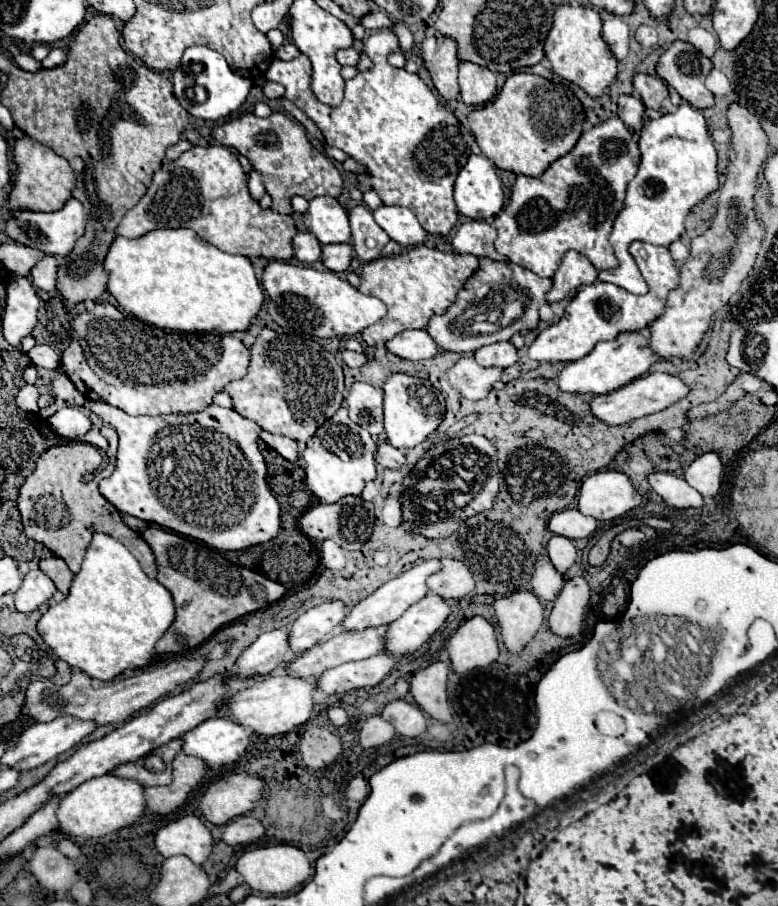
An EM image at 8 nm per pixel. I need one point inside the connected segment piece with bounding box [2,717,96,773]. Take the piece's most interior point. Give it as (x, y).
(43, 741)

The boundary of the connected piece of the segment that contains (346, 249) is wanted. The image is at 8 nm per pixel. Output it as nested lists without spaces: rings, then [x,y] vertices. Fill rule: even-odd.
[[[346,243],[322,245],[322,263],[330,271],[346,271],[350,267],[350,253],[352,245]]]

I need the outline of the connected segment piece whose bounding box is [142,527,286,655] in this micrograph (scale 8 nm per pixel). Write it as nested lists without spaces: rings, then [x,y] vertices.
[[[154,527],[146,529],[142,537],[156,557],[156,579],[172,593],[176,605],[176,619],[164,633],[164,637],[156,643],[156,653],[182,655],[190,649],[196,649],[224,625],[242,615],[264,609],[268,607],[268,603],[272,605],[280,601],[286,593],[284,585],[226,561],[218,551],[210,549],[202,541]]]

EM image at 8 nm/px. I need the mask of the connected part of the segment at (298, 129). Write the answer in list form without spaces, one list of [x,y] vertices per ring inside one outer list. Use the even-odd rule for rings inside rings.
[[[248,113],[218,127],[216,139],[218,143],[234,147],[238,153],[242,153],[250,161],[250,165],[260,173],[266,193],[272,197],[272,211],[276,213],[292,215],[294,211],[290,199],[296,195],[310,201],[318,195],[338,197],[342,193],[342,177],[336,165],[324,153],[312,147],[306,129],[284,113],[272,113],[266,119]]]

